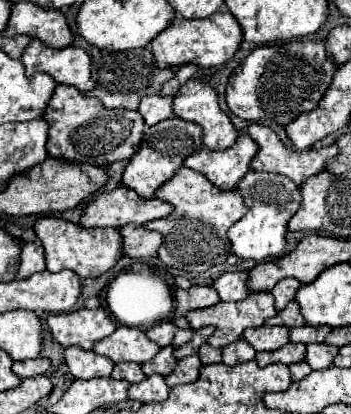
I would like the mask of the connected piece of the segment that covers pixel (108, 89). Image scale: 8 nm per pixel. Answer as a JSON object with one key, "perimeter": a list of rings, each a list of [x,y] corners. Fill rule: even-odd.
{"perimeter":[[[148,47],[132,49],[132,51],[100,51],[98,57],[92,59],[92,81],[96,87],[84,95],[98,97],[108,109],[136,109],[136,103],[146,95],[158,95],[164,81],[172,79],[170,69],[158,69],[154,65],[154,57]]]}

